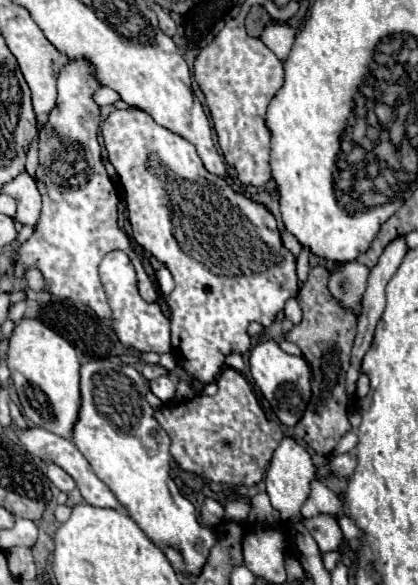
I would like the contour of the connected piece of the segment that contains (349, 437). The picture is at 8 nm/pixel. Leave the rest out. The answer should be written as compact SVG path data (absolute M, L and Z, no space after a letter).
M355 430L347 432L335 448L332 456L340 455L351 451L358 443L358 435Z

